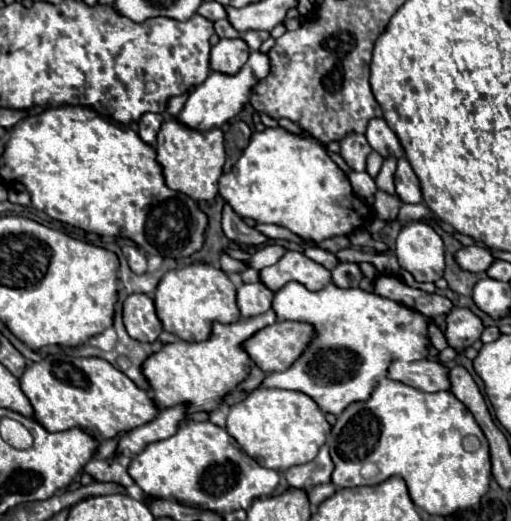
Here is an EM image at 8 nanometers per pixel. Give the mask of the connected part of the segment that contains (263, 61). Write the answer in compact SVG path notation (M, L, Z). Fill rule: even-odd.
M257 50L257 52L251 52L251 54L249 54L249 60L245 62L245 66L243 66L237 74L233 74L233 76L223 74L223 72L213 72L213 74L209 74L209 78L189 94L189 98L187 98L187 102L185 102L183 110L181 110L181 114L177 116L177 120L181 120L185 126L195 128L195 130L221 128L227 120L235 118L235 116L243 110L243 106L245 106L245 104L249 102L249 98L251 98L251 88L253 88L259 80L267 78L269 68L271 68L269 56L267 56L265 52L259 52L259 50Z

